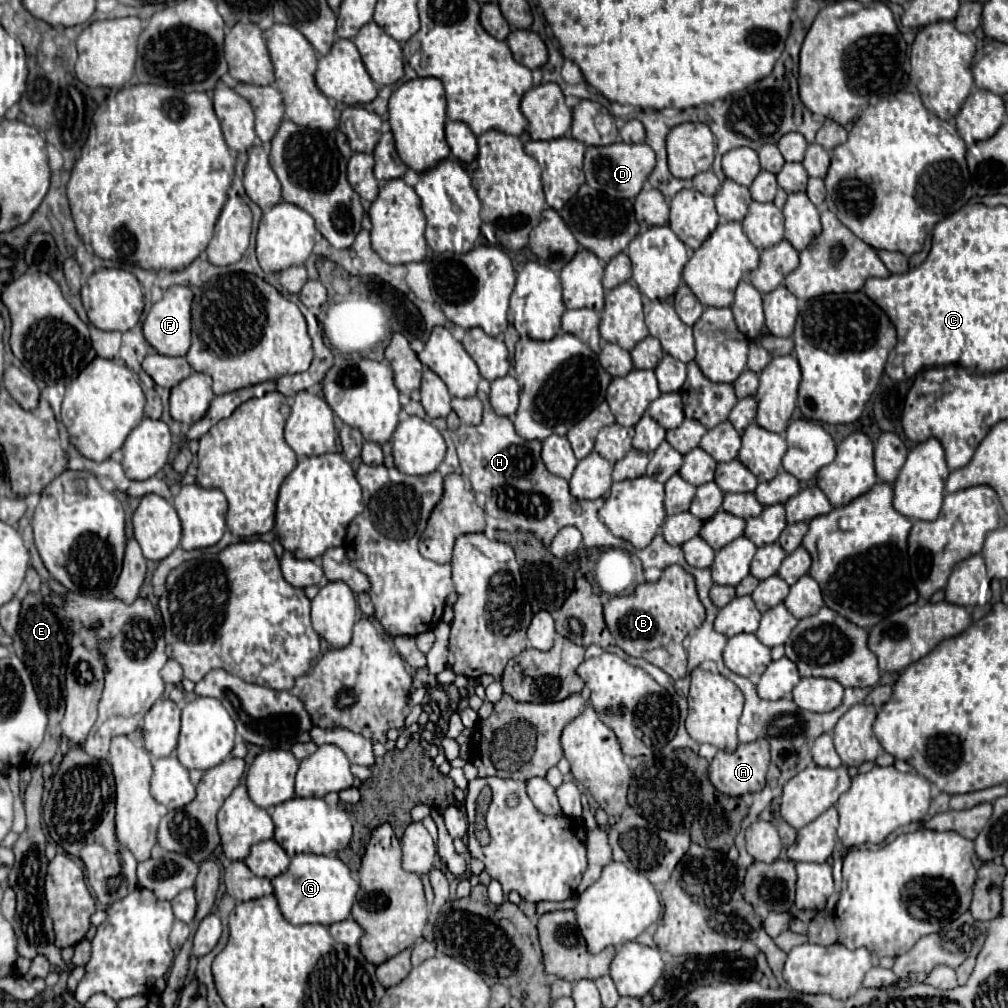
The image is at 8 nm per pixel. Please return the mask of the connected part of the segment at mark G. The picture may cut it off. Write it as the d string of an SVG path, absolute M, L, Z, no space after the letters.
M311 853L295 855L287 871L271 879L271 883L275 889L279 909L291 925L303 925L303 923L331 925L347 919L351 915L351 905L359 889L357 879L351 877L349 867L341 859L331 855L311 855Z

